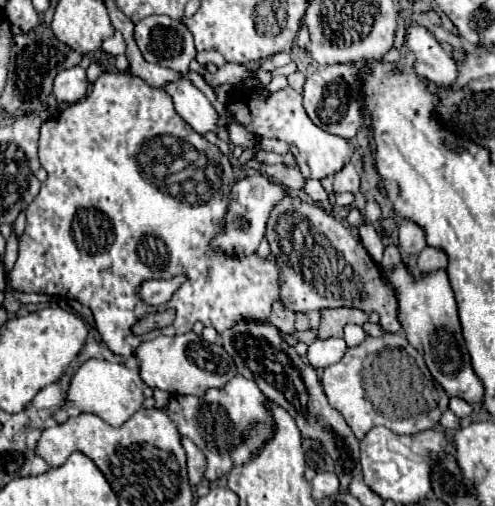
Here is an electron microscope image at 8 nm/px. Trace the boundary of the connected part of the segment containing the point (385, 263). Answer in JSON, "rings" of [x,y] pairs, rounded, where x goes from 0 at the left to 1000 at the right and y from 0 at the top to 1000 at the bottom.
{"rings":[[[782,484],[778,488],[778,504],[774,504],[774,516],[770,516],[770,528],[794,528],[810,516],[810,500],[802,492],[802,484]]]}

